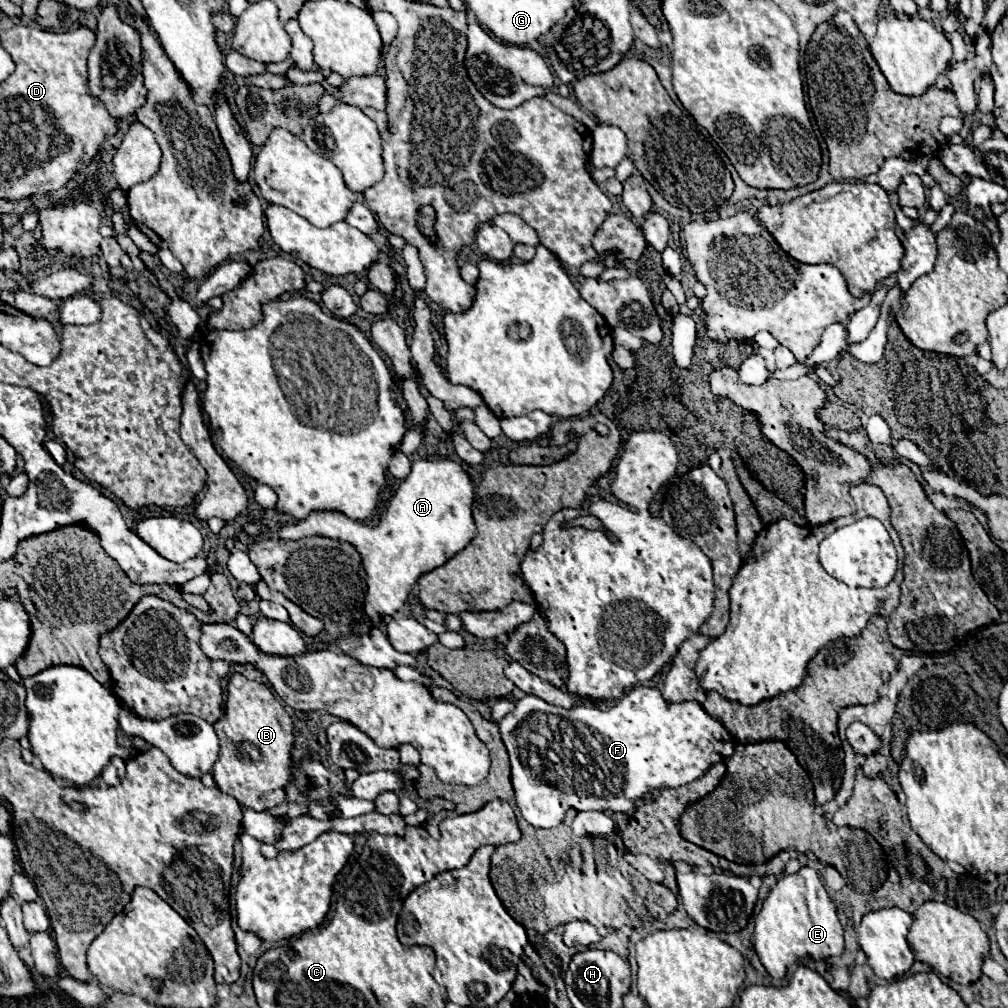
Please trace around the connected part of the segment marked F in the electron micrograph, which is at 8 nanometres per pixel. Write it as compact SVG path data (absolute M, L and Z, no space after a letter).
M636 684L618 702L606 706L606 710L604 708L598 708L598 706L574 706L570 710L564 710L560 706L554 706L554 704L544 702L538 696L524 696L524 698L518 698L514 712L506 714L498 726L500 726L502 740L504 740L504 744L508 748L508 754L510 754L512 786L514 786L516 804L520 808L524 820L528 824L532 824L534 828L556 828L564 820L568 808L574 808L574 810L600 810L600 812L628 812L638 798L642 798L646 792L650 792L654 788L678 788L682 784L690 784L692 780L700 778L702 774L706 774L706 770L712 764L730 758L734 754L734 746L736 746L736 740L726 730L726 726L720 724L716 718L712 718L702 708L700 702L696 702L696 700L686 700L686 702L678 702L678 704L676 702L666 702L656 686L642 686L642 684Z

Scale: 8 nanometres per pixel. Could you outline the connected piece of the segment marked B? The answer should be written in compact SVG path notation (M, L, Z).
M232 674L228 682L228 698L224 718L214 724L220 738L220 758L214 764L212 776L216 786L234 796L240 806L256 812L280 806L286 800L286 788L292 780L290 752L294 744L292 718L274 698L268 686L248 680L242 674Z

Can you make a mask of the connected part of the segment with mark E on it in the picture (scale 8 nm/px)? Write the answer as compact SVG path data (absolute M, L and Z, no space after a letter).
M802 866L796 874L780 876L776 886L766 896L762 910L754 918L752 944L772 978L784 978L786 968L798 958L810 956L814 960L840 956L844 950L842 924L836 916L836 906L832 904L826 888L814 868Z

